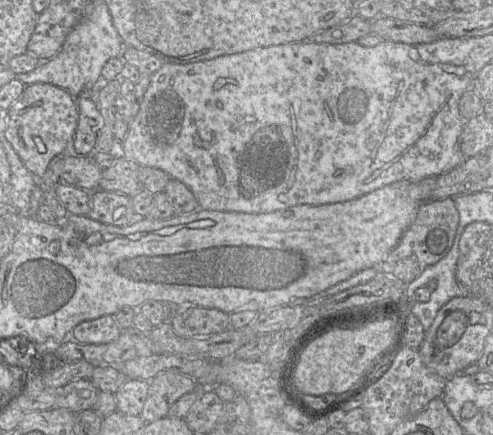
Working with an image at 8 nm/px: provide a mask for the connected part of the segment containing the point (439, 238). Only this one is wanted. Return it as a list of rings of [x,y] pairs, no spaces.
[[[447,197],[421,203],[413,222],[405,230],[397,245],[384,258],[379,270],[408,285],[426,267],[446,256],[453,244],[458,223],[459,212],[456,209],[454,198]]]

